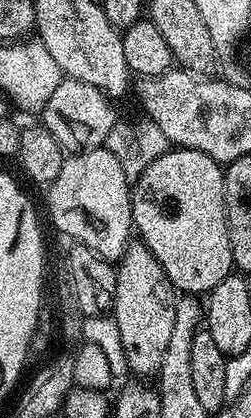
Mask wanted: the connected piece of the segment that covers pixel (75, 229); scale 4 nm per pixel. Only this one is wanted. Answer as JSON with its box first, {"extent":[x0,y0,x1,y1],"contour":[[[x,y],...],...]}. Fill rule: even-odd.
{"extent":[46,146,132,260],"contour":[[[99,146],[67,155],[47,192],[50,192],[46,196],[50,220],[64,235],[71,236],[71,241],[96,250],[96,254],[105,260],[121,260],[128,243],[126,235],[132,232],[132,184],[124,174],[124,166],[120,166],[116,154],[112,154],[105,146]]]}

